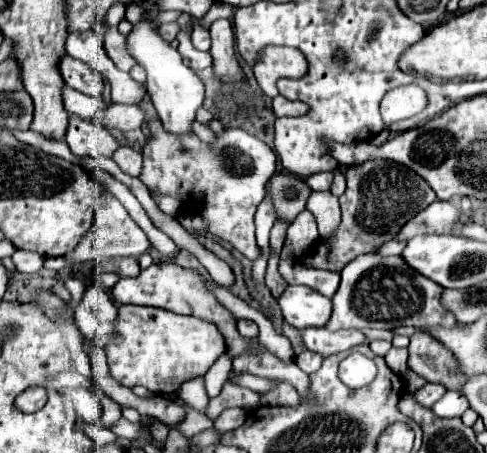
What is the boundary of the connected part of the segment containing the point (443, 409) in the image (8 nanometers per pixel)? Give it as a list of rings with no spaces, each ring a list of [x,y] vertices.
[[[446,390],[446,394],[432,406],[434,414],[440,418],[456,418],[468,410],[468,400],[460,390]]]

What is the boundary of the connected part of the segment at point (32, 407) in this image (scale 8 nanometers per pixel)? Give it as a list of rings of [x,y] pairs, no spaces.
[[[32,386],[16,398],[16,406],[22,412],[36,412],[46,404],[46,390],[40,386]]]

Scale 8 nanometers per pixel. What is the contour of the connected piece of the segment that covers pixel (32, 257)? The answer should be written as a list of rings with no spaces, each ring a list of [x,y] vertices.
[[[16,250],[16,252],[12,254],[12,262],[14,262],[16,270],[22,272],[22,274],[36,274],[36,272],[42,270],[44,258],[42,258],[40,254],[36,254],[36,252]]]

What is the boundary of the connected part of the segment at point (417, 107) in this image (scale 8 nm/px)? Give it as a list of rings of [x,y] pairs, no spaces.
[[[408,84],[402,88],[390,90],[382,100],[382,118],[384,118],[386,128],[380,134],[376,134],[370,142],[372,144],[386,142],[390,136],[392,122],[398,122],[402,118],[410,118],[416,112],[422,112],[424,106],[426,106],[426,92],[416,84]]]

